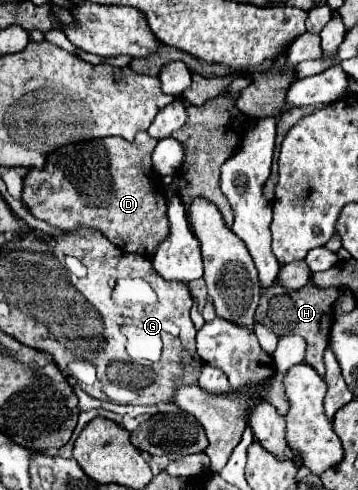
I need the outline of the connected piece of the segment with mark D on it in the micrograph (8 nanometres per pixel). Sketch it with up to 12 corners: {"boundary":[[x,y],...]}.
{"boundary":[[146,131],[60,147],[24,203],[152,257],[168,199]]}

